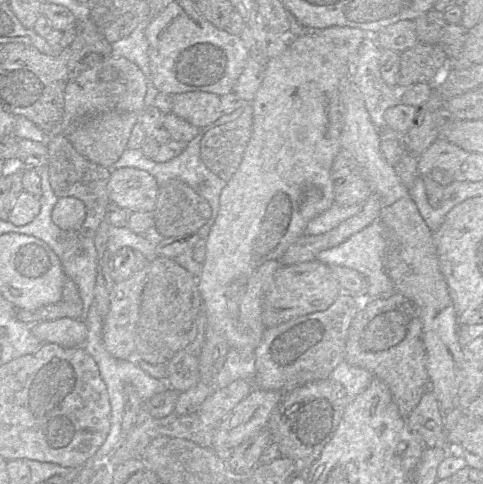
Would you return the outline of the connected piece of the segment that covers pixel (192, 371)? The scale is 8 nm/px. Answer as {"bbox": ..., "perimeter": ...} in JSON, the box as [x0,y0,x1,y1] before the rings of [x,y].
{"bbox":[166,349,200,392],"perimeter":[[[182,349],[168,361],[167,373],[166,383],[169,387],[184,392],[196,385],[200,379],[199,358]]]}

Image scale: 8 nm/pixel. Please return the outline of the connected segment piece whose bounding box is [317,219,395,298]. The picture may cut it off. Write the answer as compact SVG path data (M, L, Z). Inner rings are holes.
M376 219L341 244L320 252L317 255L317 259L327 265L343 266L361 273L366 278L368 284L365 298L375 298L395 291L394 284L385 270L386 250L385 229L381 221Z

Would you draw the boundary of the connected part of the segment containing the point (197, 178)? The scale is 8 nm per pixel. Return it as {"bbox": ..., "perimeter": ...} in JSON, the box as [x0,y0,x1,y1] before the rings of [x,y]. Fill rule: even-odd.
{"bbox":[112,105,243,239],"perimeter":[[[243,105],[241,107],[238,107],[236,110],[234,110],[231,113],[222,114],[217,120],[210,123],[209,125],[198,127],[199,128],[198,134],[187,143],[185,149],[179,155],[170,159],[169,161],[156,162],[153,159],[147,158],[143,154],[141,149],[126,148],[119,157],[119,159],[113,164],[112,169],[122,168],[122,167],[135,167],[146,170],[148,173],[154,176],[154,178],[159,184],[159,187],[161,186],[161,184],[165,183],[167,180],[170,179],[179,179],[185,182],[186,184],[188,184],[200,196],[204,197],[211,206],[212,213],[209,220],[197,231],[199,237],[206,239],[217,217],[219,210],[220,194],[223,187],[226,185],[226,181],[220,178],[218,175],[216,175],[214,172],[212,172],[206,167],[200,154],[200,142],[204,134],[210,128],[233,121],[236,118],[238,118],[242,114],[242,112],[243,112]]]}

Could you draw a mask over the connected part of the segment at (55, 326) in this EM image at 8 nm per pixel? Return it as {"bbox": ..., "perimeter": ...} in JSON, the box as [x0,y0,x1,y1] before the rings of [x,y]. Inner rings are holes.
{"bbox":[31,317,87,346],"perimeter":[[[62,317],[31,324],[32,333],[43,343],[62,346],[83,346],[87,338],[87,324],[80,319]]]}

